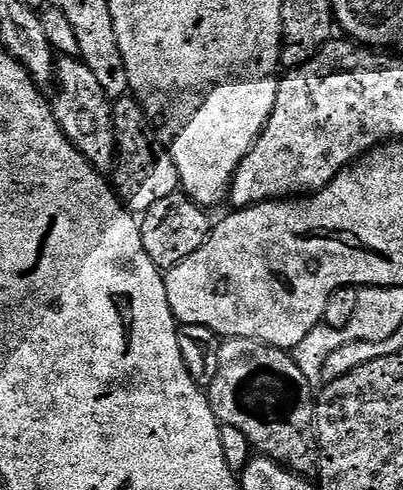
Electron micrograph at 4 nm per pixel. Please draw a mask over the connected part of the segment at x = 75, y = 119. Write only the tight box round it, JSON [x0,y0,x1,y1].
[53,58,115,174]

